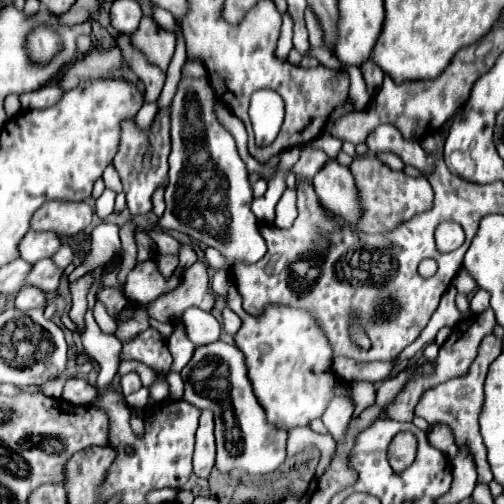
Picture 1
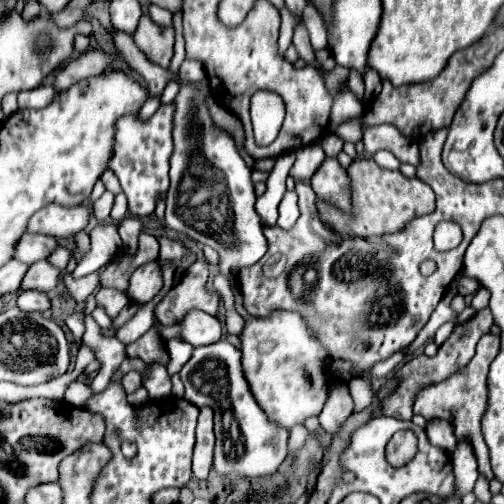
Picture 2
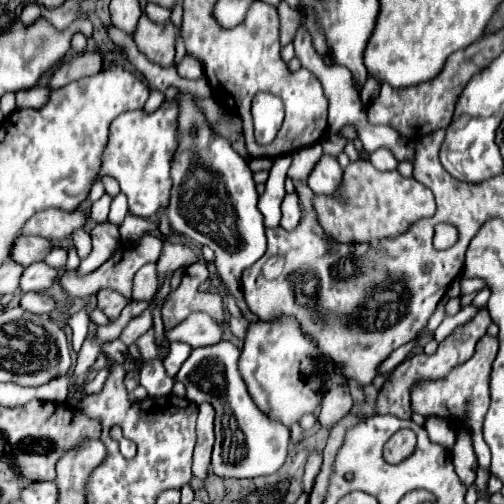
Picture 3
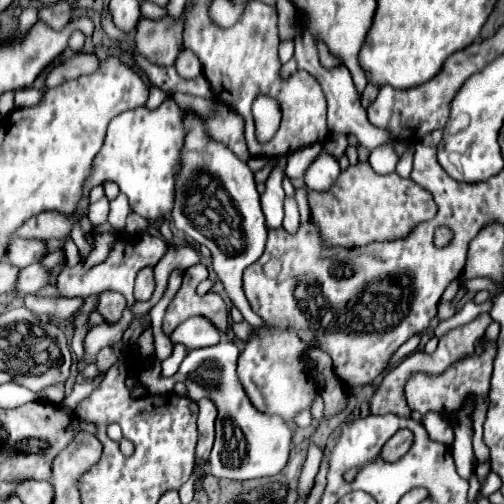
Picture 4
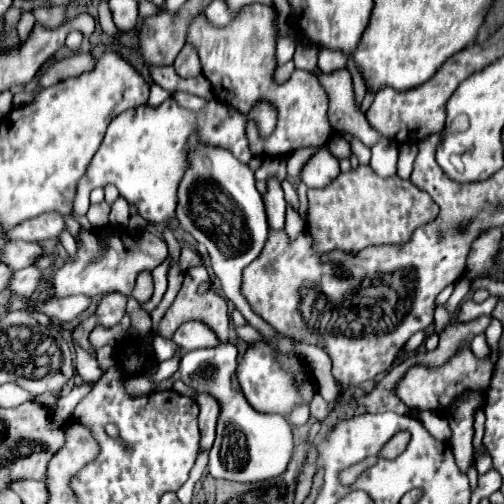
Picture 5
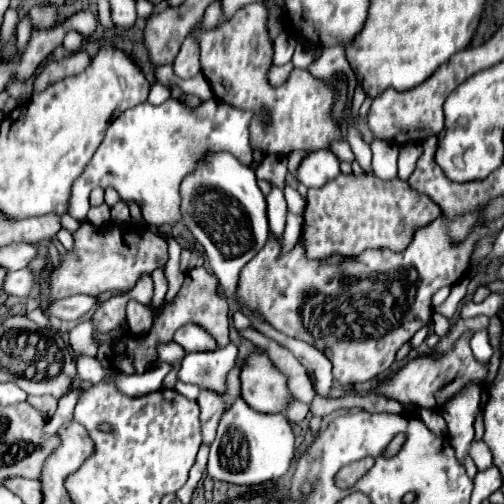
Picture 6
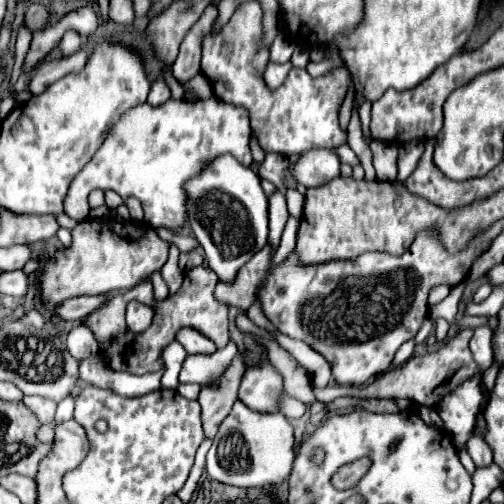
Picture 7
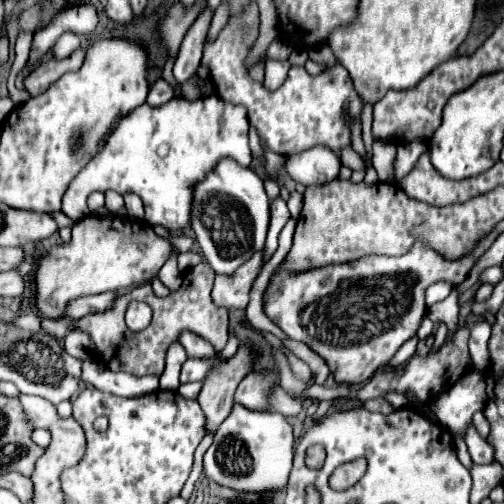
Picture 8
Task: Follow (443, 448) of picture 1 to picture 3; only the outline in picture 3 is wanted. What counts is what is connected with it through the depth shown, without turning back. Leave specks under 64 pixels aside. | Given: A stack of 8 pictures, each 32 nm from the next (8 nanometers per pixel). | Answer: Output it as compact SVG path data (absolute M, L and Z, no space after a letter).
M426 420L424 428L434 444L444 446L446 450L450 450L454 446L456 432L454 432L452 424L448 424L448 420Z

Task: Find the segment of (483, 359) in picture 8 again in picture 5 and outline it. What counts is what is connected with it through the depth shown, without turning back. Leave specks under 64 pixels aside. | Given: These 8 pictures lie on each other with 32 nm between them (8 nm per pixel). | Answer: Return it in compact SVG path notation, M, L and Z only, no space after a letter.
M484 334L476 336L476 340L472 340L472 352L476 356L488 356L490 354L490 346L486 344L486 336Z

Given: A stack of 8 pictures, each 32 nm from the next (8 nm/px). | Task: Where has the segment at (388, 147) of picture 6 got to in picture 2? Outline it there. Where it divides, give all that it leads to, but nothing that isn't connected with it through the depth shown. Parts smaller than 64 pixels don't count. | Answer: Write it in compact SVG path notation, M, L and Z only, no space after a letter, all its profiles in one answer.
M386 150L376 152L376 154L374 154L374 160L376 160L380 166L388 168L388 170L398 170L398 168L400 168L400 160L398 160L392 152L386 152Z

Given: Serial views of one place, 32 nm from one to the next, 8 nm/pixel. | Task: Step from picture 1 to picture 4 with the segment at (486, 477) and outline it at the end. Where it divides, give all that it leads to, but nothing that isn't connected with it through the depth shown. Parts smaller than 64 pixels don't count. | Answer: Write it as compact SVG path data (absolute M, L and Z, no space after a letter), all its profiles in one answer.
M482 338L482 352L468 356L468 360L460 360L460 364L448 368L444 376L418 374L418 376L412 376L412 380L408 380L406 384L406 400L408 400L410 410L414 412L420 412L420 414L436 412L446 418L454 418L466 404L472 406L470 420L472 420L472 430L474 430L474 454L480 464L490 462L490 450L482 440L482 424L484 424L484 416L488 410L488 388L490 388L488 380L492 374L494 354L496 354L496 342Z

